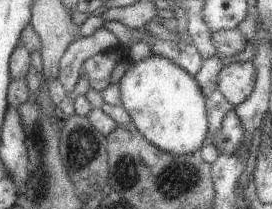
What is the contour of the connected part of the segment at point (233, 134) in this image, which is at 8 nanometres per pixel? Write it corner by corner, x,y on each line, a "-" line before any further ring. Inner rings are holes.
231,109
225,113
218,131
212,134
207,133
204,143
212,145
218,155
233,155
241,147
243,139
245,139
243,125
234,113
234,109

